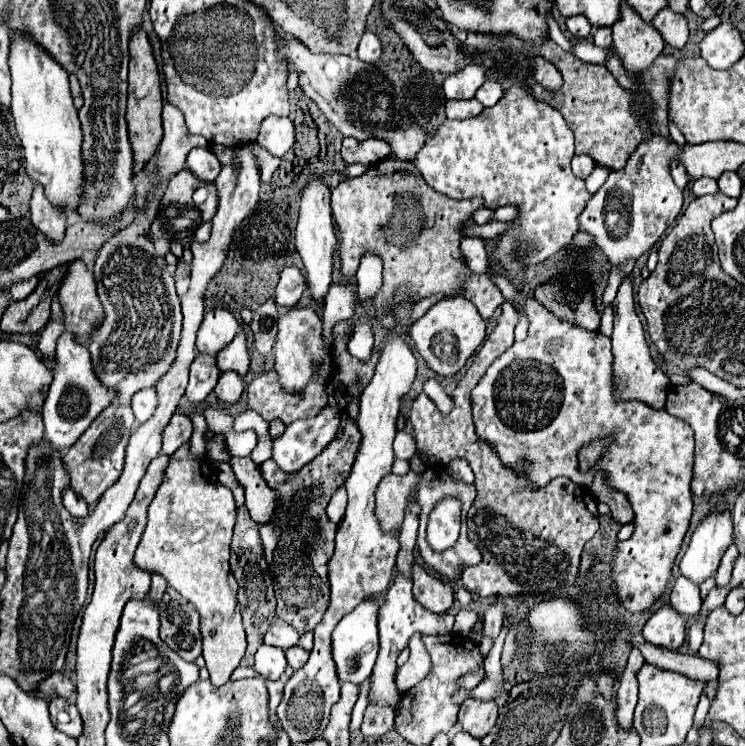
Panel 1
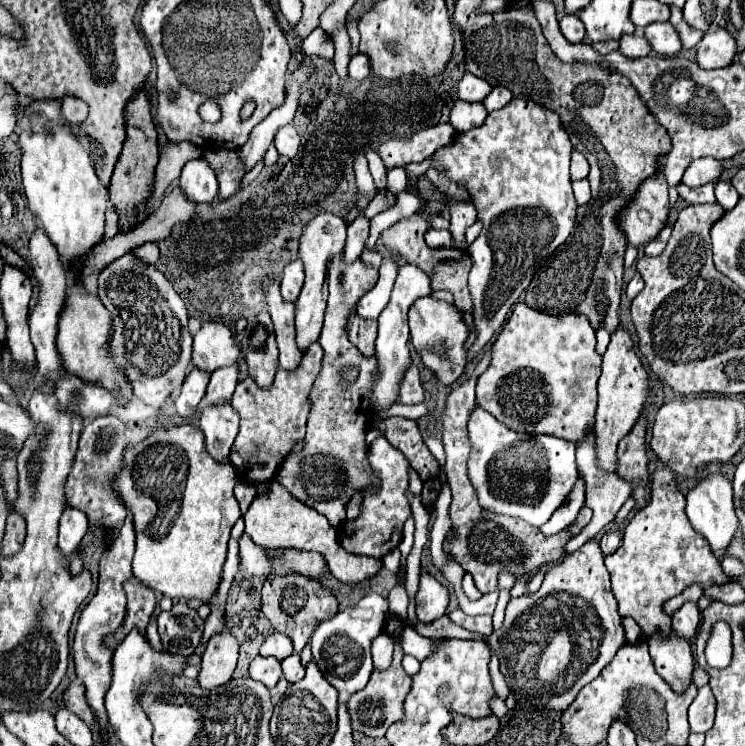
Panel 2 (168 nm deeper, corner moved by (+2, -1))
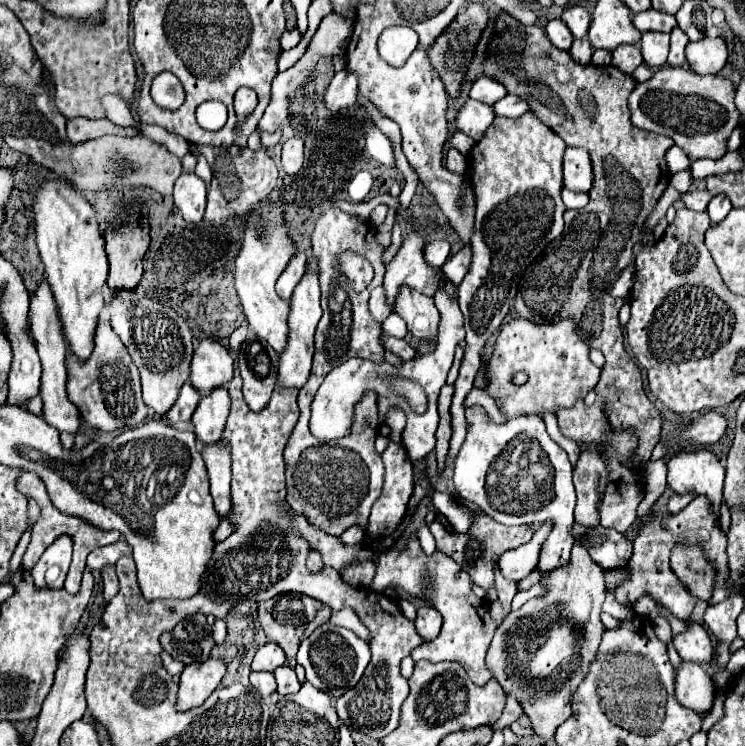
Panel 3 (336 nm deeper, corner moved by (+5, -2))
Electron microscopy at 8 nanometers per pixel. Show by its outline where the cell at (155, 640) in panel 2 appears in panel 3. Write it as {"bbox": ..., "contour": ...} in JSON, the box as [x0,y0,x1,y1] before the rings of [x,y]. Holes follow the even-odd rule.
{"bbox":[161,654,185,676],"contour":[[[161,654],[161,660],[163,660],[165,670],[167,670],[171,676],[181,674],[181,672],[183,672],[183,668],[185,668],[185,664],[181,664],[179,660],[173,660],[169,654]]]}

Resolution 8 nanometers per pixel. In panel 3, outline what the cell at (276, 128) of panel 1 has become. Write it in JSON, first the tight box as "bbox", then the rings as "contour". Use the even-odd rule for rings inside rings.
{"bbox":[281,136,303,174],"contour":[[[293,136],[283,142],[281,164],[287,174],[297,174],[303,166],[303,140],[299,136]]]}

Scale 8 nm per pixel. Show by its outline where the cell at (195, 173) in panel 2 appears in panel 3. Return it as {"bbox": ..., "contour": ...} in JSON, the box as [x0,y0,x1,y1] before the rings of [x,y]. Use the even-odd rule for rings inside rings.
{"bbox":[175,172,207,222],"contour":[[[183,172],[175,184],[175,206],[187,222],[201,222],[207,204],[207,186],[195,172]]]}

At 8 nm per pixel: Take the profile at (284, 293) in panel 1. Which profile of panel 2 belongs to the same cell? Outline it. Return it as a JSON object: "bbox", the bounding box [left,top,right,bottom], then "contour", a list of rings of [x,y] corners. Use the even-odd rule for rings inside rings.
{"bbox":[282,259,304,303],"contour":[[[296,259],[290,265],[286,265],[284,273],[282,273],[282,297],[284,297],[284,301],[294,303],[300,295],[302,283],[304,283],[304,269],[302,269],[302,261]]]}

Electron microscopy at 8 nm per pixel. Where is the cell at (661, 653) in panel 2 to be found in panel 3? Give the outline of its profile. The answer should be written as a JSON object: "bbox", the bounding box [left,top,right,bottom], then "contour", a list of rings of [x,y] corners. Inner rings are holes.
{"bbox":[675,662,713,714],"contour":[[[681,662],[675,672],[675,696],[683,706],[705,714],[713,706],[713,692],[713,680],[699,664]]]}

